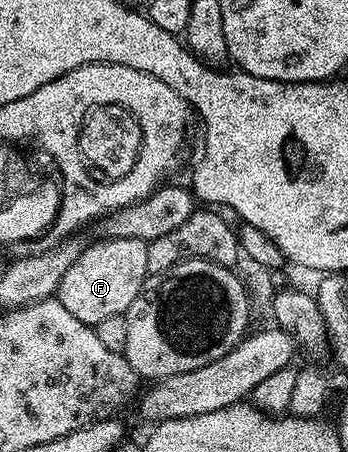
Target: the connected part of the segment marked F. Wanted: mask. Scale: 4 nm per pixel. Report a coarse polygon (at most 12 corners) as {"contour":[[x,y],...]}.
{"contour":[[100,238],[57,298],[92,325],[126,315],[149,278],[142,239]]}

